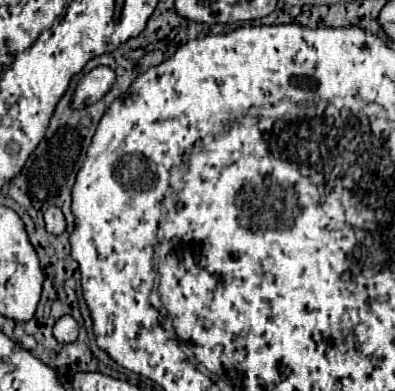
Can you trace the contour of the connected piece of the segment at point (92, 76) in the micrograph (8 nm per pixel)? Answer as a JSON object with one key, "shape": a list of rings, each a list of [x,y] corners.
{"shape":[[[97,66],[97,68],[93,68],[79,82],[79,86],[75,90],[73,106],[75,108],[91,106],[93,102],[101,100],[111,90],[113,82],[115,82],[115,76],[113,76],[113,70],[109,66]]]}

